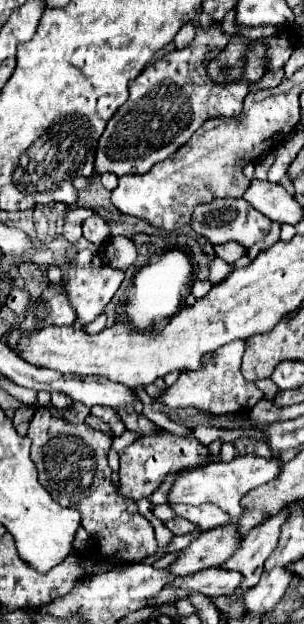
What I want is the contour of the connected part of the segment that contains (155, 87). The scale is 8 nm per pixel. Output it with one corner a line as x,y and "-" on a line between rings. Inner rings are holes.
211,22
207,30
201,26
197,28
197,34
187,48
173,50
149,64
129,84
129,100
107,122
95,154
95,172
111,172
117,178
125,174
145,174
155,162
161,162
179,150
205,120
213,116
239,116
249,86
259,82
267,72
265,44
263,40
249,44
243,78
229,84
215,84
207,74
207,66
227,48
227,44
229,38
221,32
221,22

